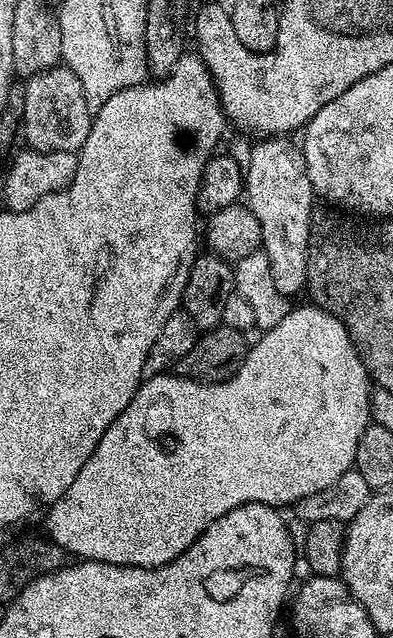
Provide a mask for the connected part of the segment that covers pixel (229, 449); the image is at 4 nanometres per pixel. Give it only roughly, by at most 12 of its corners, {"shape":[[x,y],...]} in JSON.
{"shape":[[291,308],[222,382],[140,382],[46,537],[164,566],[352,469],[373,386]]}

